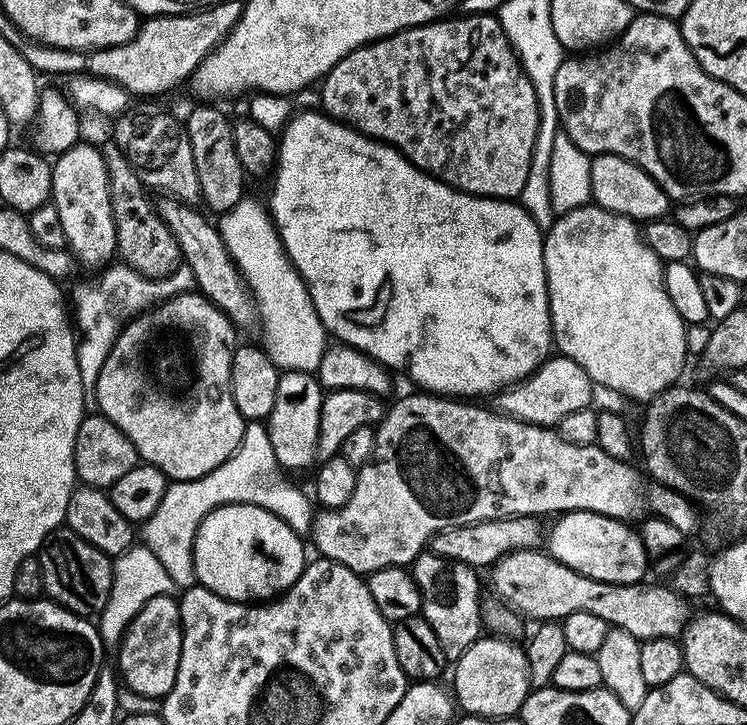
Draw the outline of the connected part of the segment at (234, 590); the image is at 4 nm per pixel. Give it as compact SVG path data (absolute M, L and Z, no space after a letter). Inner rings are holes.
M223 504L221 508L206 514L192 542L197 581L227 600L264 602L269 598L275 598L287 592L292 583L304 573L306 557L304 557L304 544L300 540L303 540L301 533L286 526L286 522L270 514L270 510L253 504Z

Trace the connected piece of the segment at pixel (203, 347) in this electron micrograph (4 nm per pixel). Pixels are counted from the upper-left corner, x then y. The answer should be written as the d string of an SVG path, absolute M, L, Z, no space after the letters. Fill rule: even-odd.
M185 290L159 301L151 311L145 310L139 316L132 317L116 335L110 354L106 354L106 362L102 362L102 374L98 374L96 383L100 412L110 422L114 422L114 426L118 426L118 430L122 430L126 438L130 438L130 442L136 448L137 457L145 464L153 464L155 468L160 468L169 481L193 480L210 474L214 466L222 466L222 462L226 462L226 458L230 458L230 454L234 454L234 450L240 445L246 421L238 414L238 406L234 406L234 398L230 394L230 362L232 351L238 346L236 335L237 329L222 309L214 307L205 296L200 295L199 291Z

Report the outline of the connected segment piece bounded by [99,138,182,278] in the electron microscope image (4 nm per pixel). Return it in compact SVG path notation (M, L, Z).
M111 138L105 140L105 144L101 143L99 149L110 180L110 198L116 223L116 250L119 259L128 267L138 270L143 276L167 278L177 271L182 260L178 242L166 226L166 222L162 222L153 201L151 199L148 201L144 197L146 195L144 185L140 183L138 174L132 169L122 150L118 150L115 140Z

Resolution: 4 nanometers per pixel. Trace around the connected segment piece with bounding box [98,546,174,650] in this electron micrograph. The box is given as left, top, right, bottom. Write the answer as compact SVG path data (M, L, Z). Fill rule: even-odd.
M143 546L127 548L121 556L115 557L112 566L112 589L106 606L100 611L98 627L100 629L100 641L105 649L116 650L120 647L120 639L128 628L128 623L150 602L150 598L158 598L173 591L174 585L170 574L166 574L166 566L154 558L150 549Z

